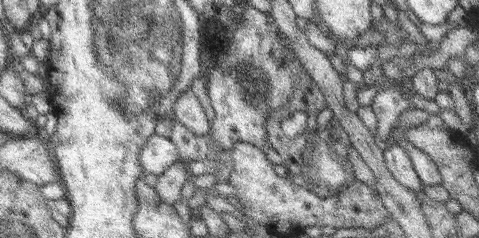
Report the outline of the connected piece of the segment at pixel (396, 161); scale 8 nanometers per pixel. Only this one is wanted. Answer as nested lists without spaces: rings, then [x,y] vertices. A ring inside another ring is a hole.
[[[397,143],[389,145],[382,150],[382,157],[391,177],[399,182],[402,187],[409,189],[412,193],[422,190],[423,184],[415,174],[403,147],[400,147]]]

